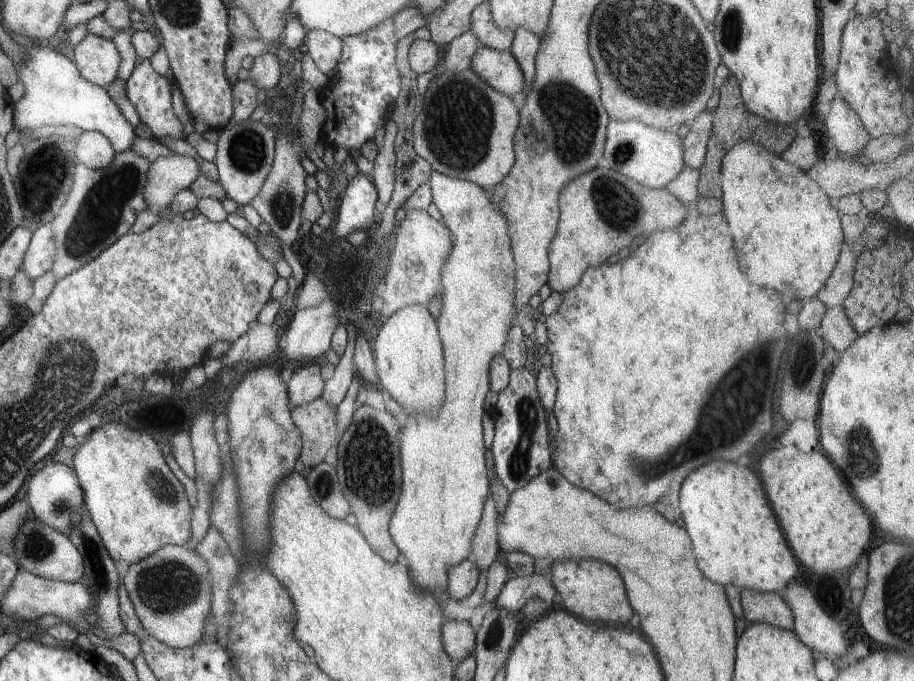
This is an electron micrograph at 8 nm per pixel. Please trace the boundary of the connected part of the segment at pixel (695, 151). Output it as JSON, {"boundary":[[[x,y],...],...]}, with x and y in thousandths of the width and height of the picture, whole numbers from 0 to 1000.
{"boundary":[[[769,160],[754,181],[754,191],[745,206],[747,247],[765,250],[769,244],[772,211],[778,198],[780,163]]]}

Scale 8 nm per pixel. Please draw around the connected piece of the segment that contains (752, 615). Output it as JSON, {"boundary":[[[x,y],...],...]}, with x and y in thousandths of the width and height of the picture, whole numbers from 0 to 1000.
{"boundary":[[[810,866],[810,888],[817,916],[839,915],[865,927],[868,903],[861,885],[851,871]]]}

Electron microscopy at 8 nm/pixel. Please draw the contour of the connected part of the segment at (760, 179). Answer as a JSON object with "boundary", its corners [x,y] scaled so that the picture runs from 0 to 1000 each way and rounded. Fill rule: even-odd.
{"boundary":[[[813,206],[802,211],[791,228],[788,242],[788,276],[791,311],[804,338],[804,361],[811,367],[811,373],[817,376],[839,376],[839,379],[806,379],[811,399],[817,405],[822,417],[844,423],[844,426],[857,426],[857,414],[863,420],[863,429],[872,429],[879,442],[892,436],[893,429],[907,408],[914,386],[917,382],[921,354],[926,339],[918,330],[919,313],[907,300],[905,285],[898,275],[882,257],[882,251],[870,241],[861,241],[852,228],[848,228],[835,217],[833,211],[822,206]],[[824,332],[837,332],[844,347],[841,352],[828,352]]]}

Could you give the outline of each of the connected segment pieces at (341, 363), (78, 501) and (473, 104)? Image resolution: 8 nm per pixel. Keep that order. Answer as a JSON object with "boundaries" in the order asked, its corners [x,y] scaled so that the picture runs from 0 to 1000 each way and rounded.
{"boundaries":[[[[381,488],[380,492],[377,517],[372,523],[372,527],[369,532],[364,552],[359,558],[356,558],[353,573],[351,574],[350,583],[353,584],[353,590],[360,593],[360,596],[368,598],[375,587],[384,557],[388,549],[386,529],[384,537],[384,518],[386,518],[387,512],[388,489]]],[[[54,678],[34,698],[30,708],[28,734],[43,767],[56,772],[58,778],[65,778],[71,787],[75,787],[75,778],[78,778],[80,768],[86,767],[91,758],[96,756],[95,753],[86,753],[93,749],[93,737],[91,737],[91,722],[89,722],[82,692],[72,683],[62,681],[62,678]]],[[[485,100],[478,115],[469,119],[467,132],[458,151],[452,176],[452,220],[473,251],[487,258],[516,267],[520,273],[536,282],[553,261],[562,236],[561,198],[567,184],[568,157],[559,142],[539,132],[531,117],[526,117],[514,100],[507,106],[493,106]]]]}

